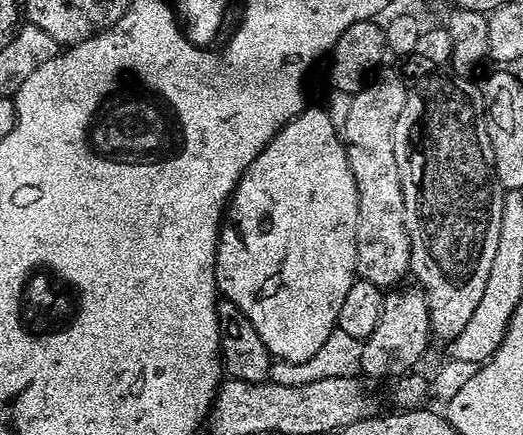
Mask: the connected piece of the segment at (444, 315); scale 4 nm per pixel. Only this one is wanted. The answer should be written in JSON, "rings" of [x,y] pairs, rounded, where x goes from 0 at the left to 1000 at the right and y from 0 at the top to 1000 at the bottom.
{"rings":[[[839,62],[839,67],[815,64],[807,74],[801,99],[793,99],[793,120],[782,124],[771,140],[771,149],[774,149],[774,168],[771,159],[774,234],[771,237],[771,255],[763,255],[763,274],[755,283],[755,301],[751,303],[755,375],[763,375],[763,411],[771,430],[771,485],[774,487],[782,575],[786,577],[782,628],[797,641],[799,648],[795,646],[795,653],[816,687],[816,717],[820,722],[826,772],[834,782],[837,775],[839,782],[851,784],[851,789],[862,789],[885,761],[927,669],[943,595],[946,593],[946,582],[950,582],[950,563],[954,561],[966,441],[946,402],[946,354],[939,349],[937,313],[931,310],[927,239],[920,225],[918,202],[910,193],[904,198],[902,184],[895,175],[874,170],[866,161],[862,126],[862,80],[857,78],[851,62]]]}

